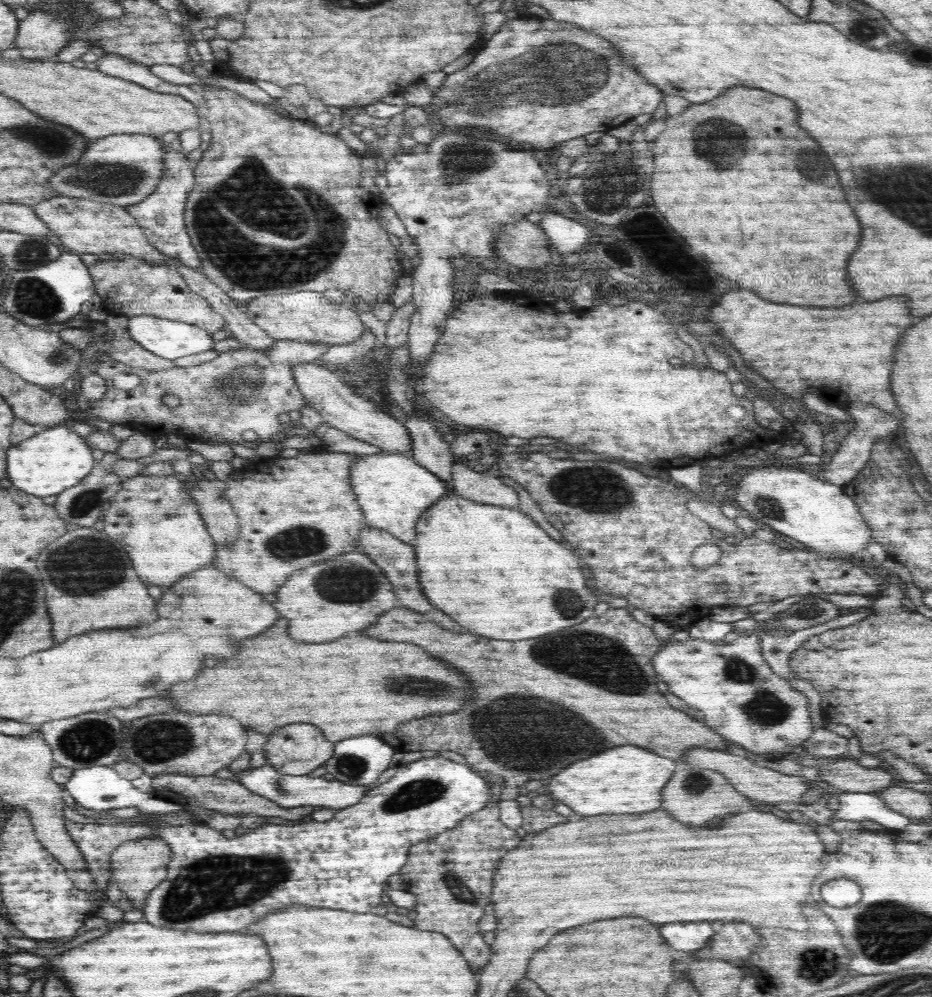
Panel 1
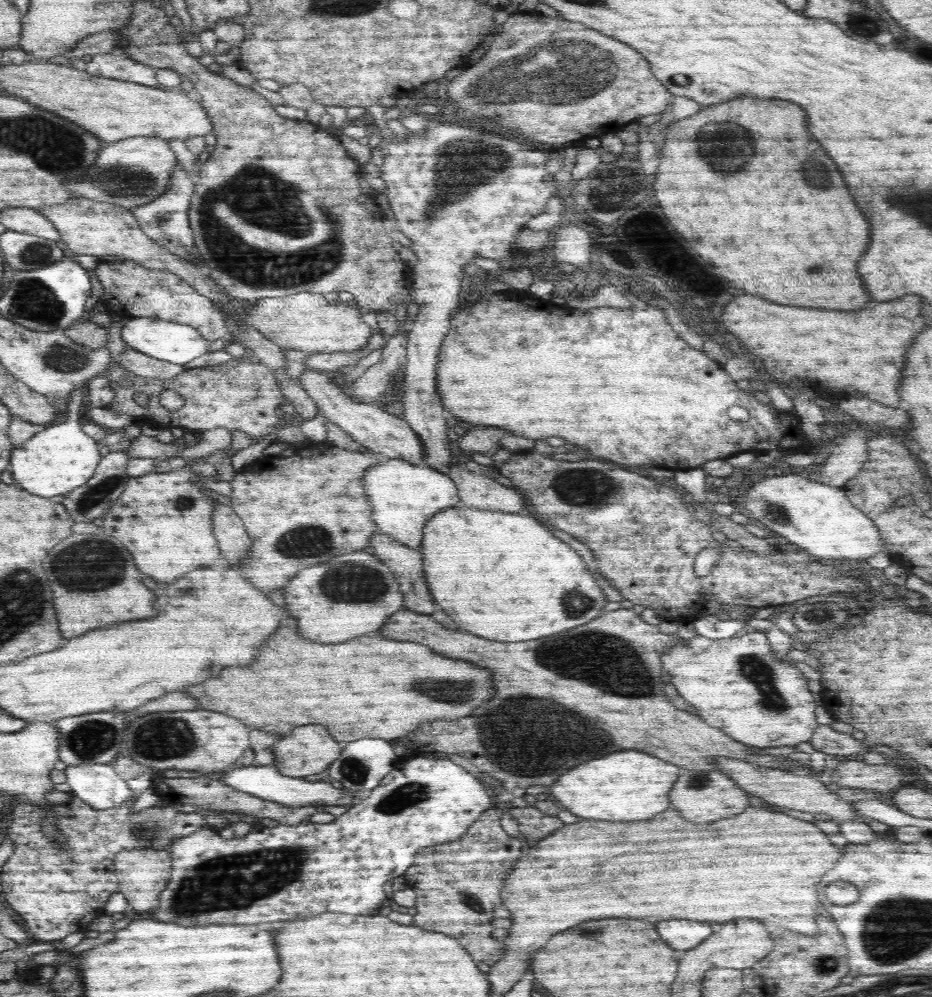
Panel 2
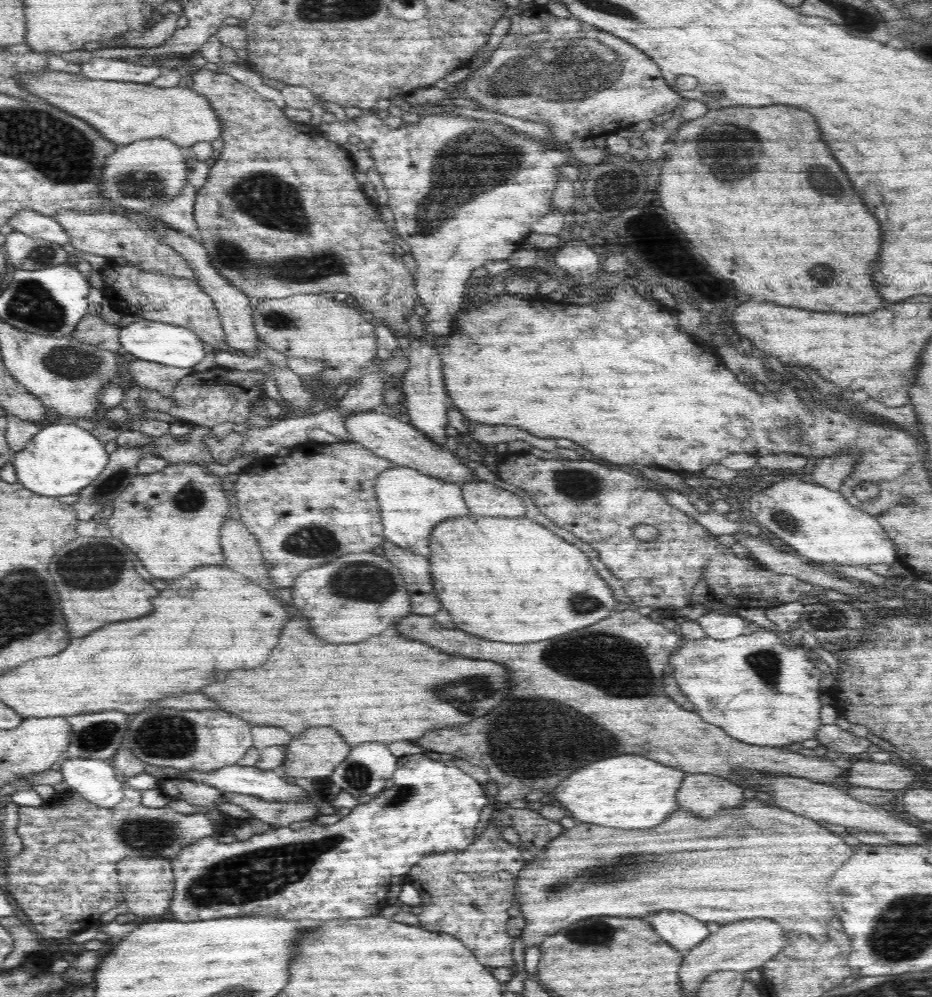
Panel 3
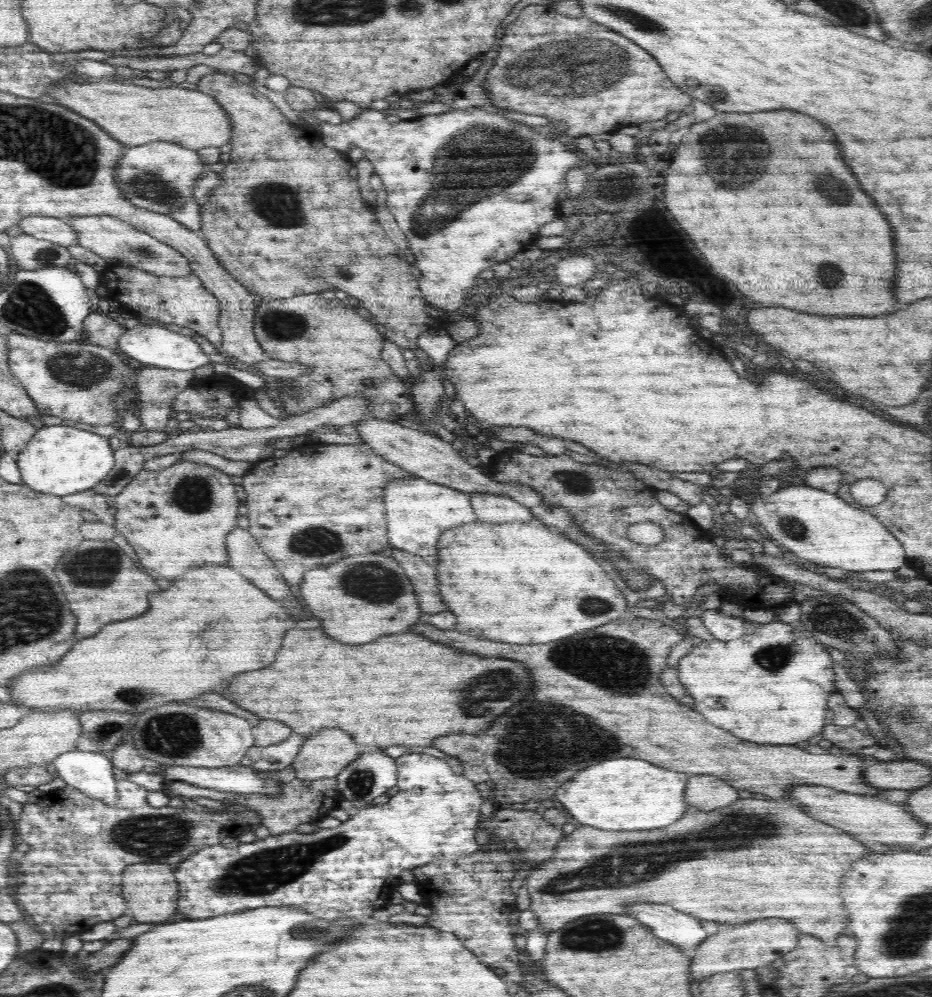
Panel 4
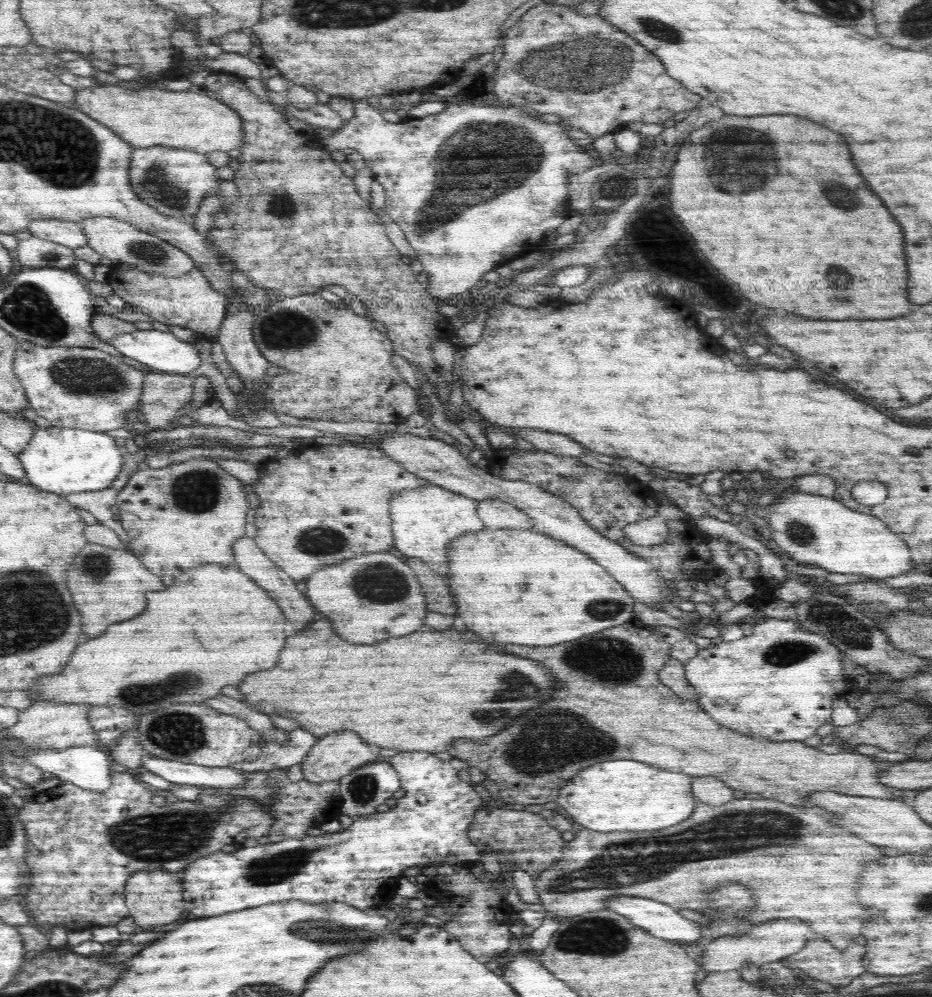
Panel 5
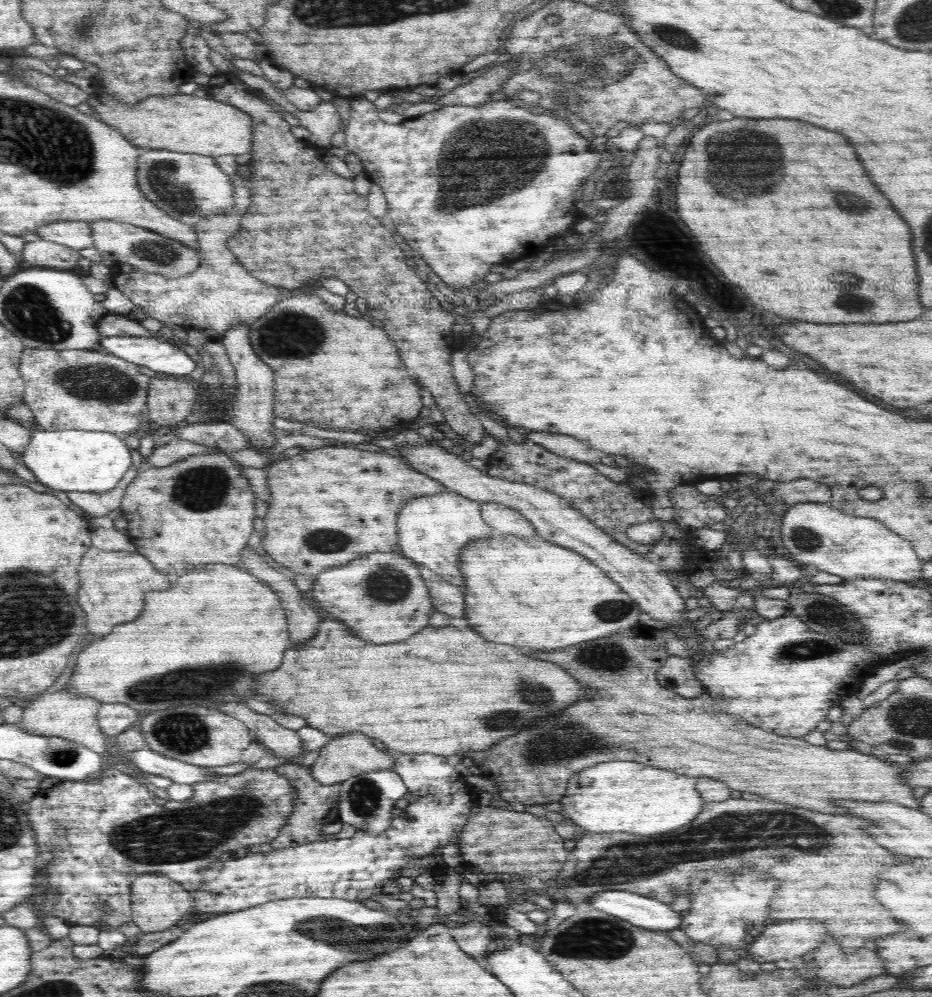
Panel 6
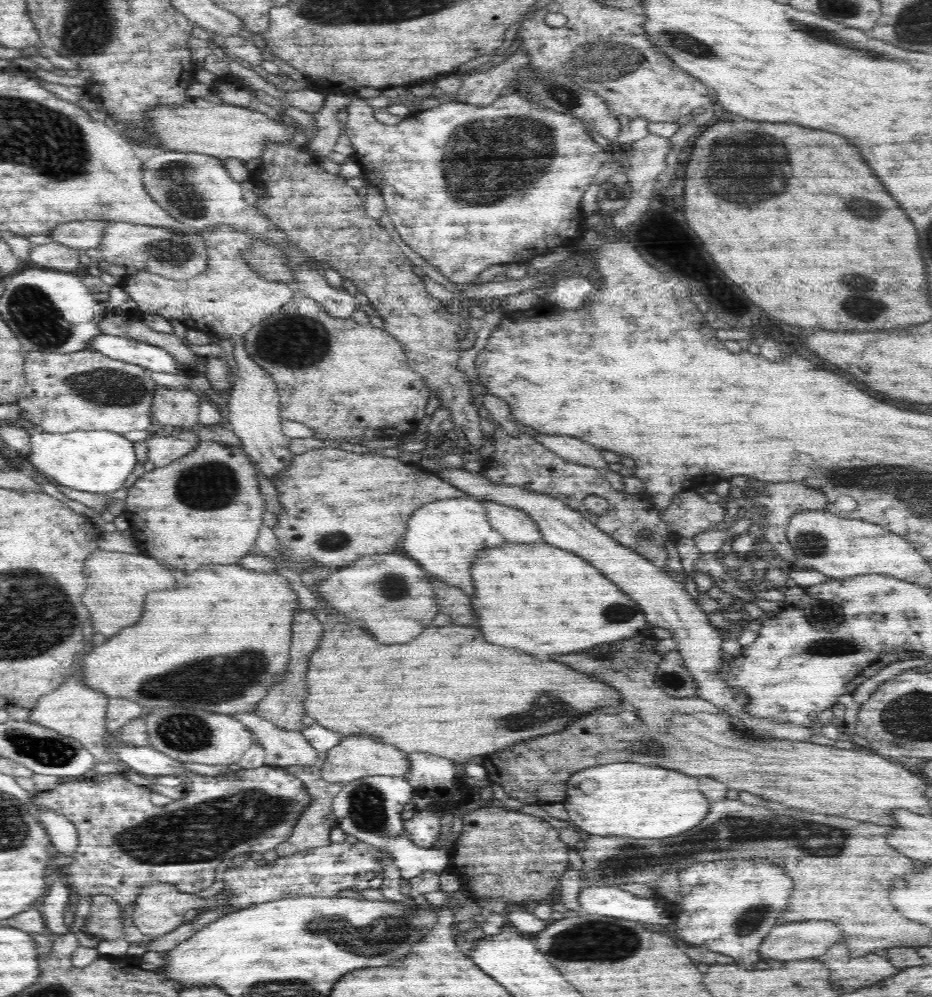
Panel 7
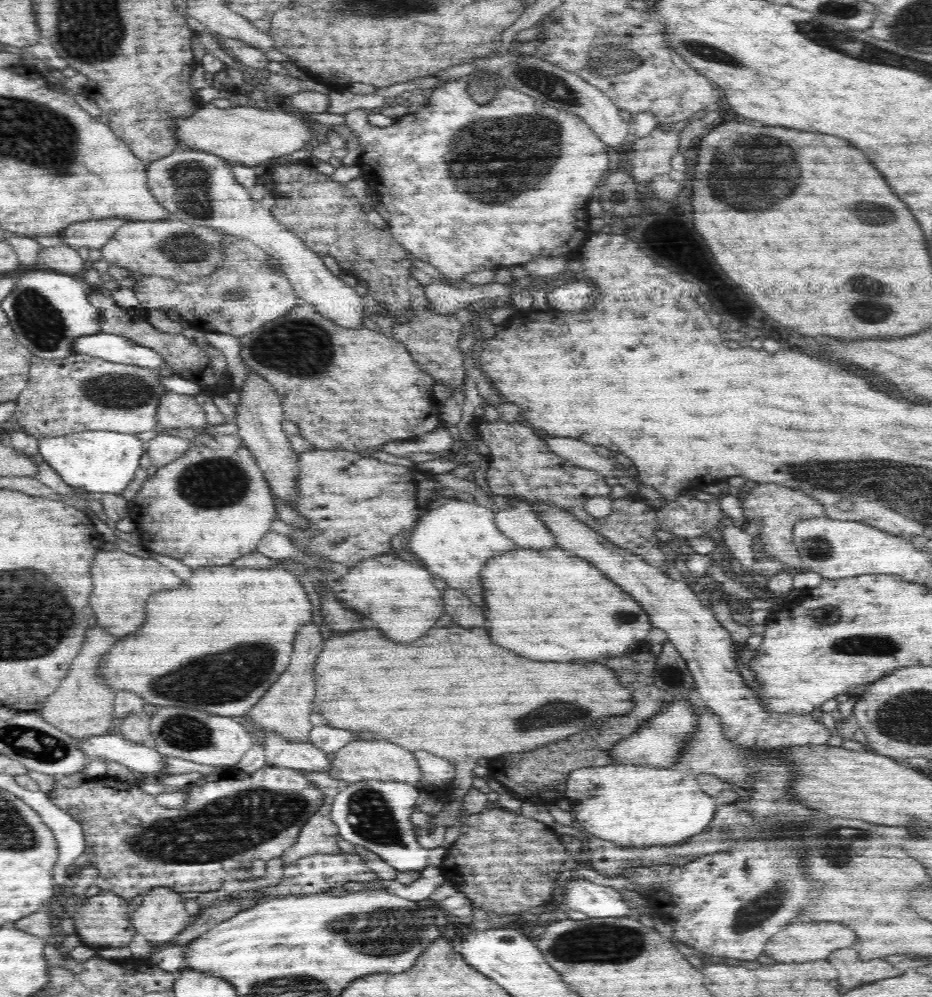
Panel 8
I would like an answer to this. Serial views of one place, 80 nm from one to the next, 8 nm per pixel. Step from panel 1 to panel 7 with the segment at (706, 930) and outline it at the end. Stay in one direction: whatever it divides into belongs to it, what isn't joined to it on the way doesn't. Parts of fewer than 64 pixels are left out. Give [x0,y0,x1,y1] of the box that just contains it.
[577,886,671,924]

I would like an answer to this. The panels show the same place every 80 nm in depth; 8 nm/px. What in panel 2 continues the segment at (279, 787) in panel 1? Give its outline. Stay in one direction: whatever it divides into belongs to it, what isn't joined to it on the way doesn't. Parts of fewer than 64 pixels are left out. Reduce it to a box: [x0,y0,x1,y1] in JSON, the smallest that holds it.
[219,765,355,810]

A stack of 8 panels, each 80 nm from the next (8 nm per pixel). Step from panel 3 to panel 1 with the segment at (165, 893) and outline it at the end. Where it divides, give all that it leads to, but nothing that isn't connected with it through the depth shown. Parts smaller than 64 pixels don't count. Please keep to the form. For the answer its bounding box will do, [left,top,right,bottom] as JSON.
[111,838,172,908]

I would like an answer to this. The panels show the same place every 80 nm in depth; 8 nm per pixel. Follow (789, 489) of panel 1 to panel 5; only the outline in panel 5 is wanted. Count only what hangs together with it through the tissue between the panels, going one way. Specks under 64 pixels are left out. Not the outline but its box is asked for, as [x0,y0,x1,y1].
[755,492,915,580]

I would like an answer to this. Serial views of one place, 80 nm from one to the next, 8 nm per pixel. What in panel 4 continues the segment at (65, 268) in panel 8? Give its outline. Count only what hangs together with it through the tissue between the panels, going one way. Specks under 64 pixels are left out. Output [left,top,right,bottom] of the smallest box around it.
[9,234,74,270]

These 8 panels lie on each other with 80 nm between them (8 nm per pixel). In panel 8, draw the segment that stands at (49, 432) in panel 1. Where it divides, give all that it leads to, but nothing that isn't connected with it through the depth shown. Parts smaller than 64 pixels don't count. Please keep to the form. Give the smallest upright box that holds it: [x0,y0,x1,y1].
[36,431,145,494]

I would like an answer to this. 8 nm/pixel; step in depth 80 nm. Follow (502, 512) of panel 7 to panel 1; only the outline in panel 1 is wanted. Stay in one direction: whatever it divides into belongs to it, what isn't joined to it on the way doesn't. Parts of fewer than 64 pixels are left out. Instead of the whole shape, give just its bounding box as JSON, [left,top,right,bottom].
[452,462,518,508]

